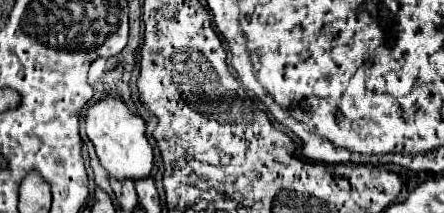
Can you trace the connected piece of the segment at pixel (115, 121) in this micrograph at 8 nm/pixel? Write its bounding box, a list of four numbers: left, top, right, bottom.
[85,92,153,180]

